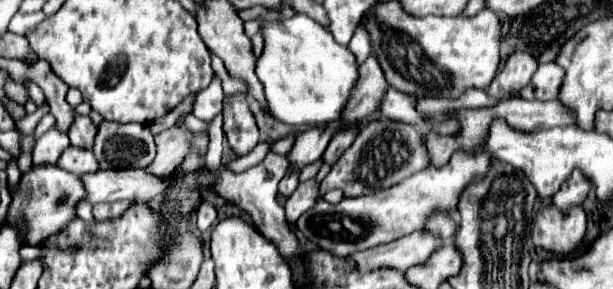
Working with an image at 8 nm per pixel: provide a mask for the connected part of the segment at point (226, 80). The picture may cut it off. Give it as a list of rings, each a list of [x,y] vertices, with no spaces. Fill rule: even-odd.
[[[211,54],[211,66],[213,70],[215,70],[215,74],[217,74],[217,76],[221,78],[221,82],[223,82],[223,92],[225,98],[231,98],[231,96],[237,96],[237,94],[249,96],[249,86],[245,84],[245,80],[229,76],[229,72],[227,72],[227,68],[223,66],[221,58],[217,58],[217,56]]]

